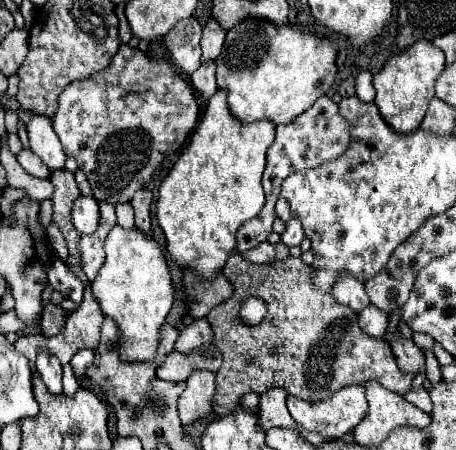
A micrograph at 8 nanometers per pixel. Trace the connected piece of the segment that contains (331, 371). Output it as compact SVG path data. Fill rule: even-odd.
M233 252L223 274L235 292L207 314L213 328L213 344L223 354L213 396L213 412L217 416L233 412L243 394L263 394L265 388L273 386L311 402L325 400L347 384L365 384L367 380L377 380L399 394L411 388L415 376L397 368L391 346L383 338L365 334L351 308L337 304L327 292L317 292L313 288L313 268L303 264L301 258L289 256L273 264L253 264ZM245 296L259 296L267 302L267 316L259 326L245 326L237 316Z

